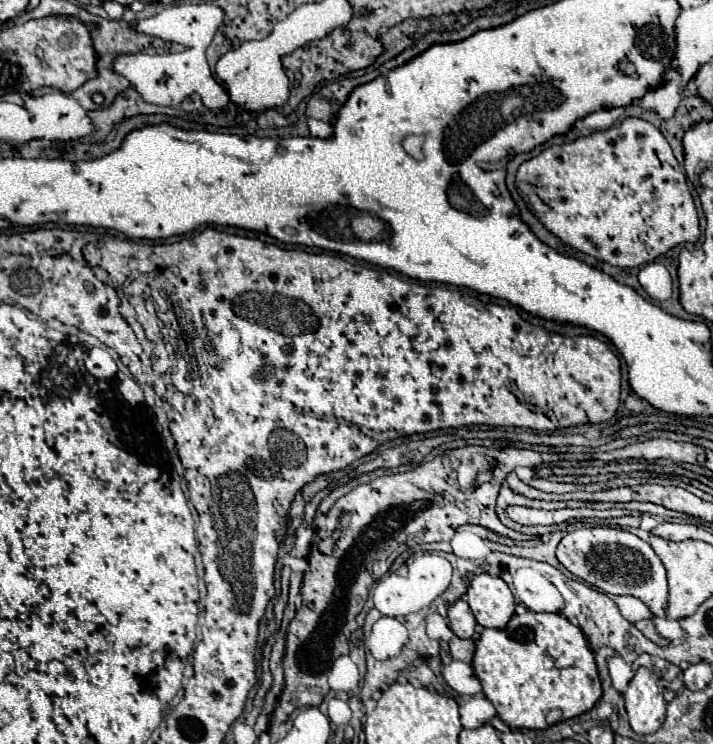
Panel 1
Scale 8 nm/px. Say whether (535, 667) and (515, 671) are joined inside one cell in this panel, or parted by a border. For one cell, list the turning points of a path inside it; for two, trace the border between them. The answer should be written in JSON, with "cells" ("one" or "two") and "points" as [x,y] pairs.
{"cells":"one","points":[[515,674]]}

